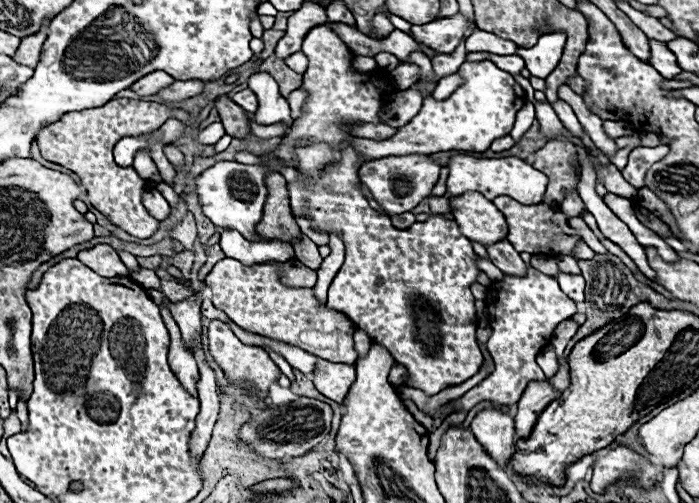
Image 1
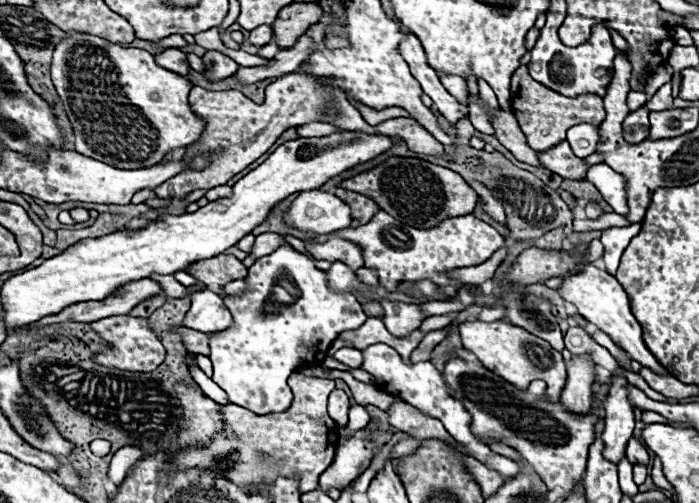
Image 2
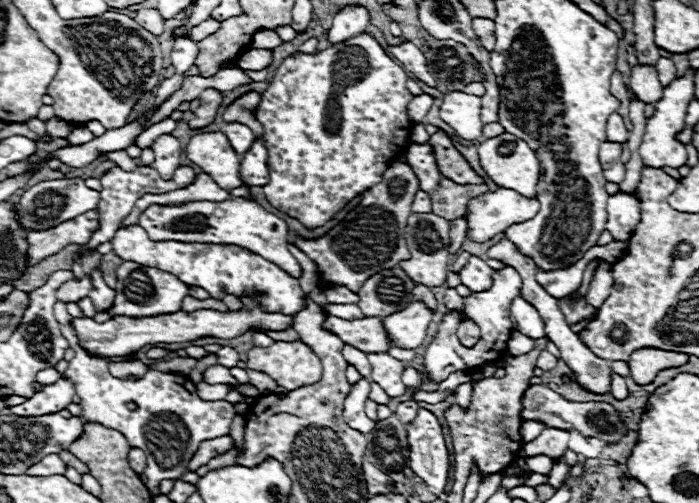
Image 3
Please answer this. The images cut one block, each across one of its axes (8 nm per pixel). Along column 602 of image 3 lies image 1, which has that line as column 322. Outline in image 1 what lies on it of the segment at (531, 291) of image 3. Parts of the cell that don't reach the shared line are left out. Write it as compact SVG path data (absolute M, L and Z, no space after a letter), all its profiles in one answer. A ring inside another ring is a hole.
M318 358L316 368L314 368L314 384L330 400L342 404L344 398L348 396L354 380L356 380L354 366L334 364L334 362Z

